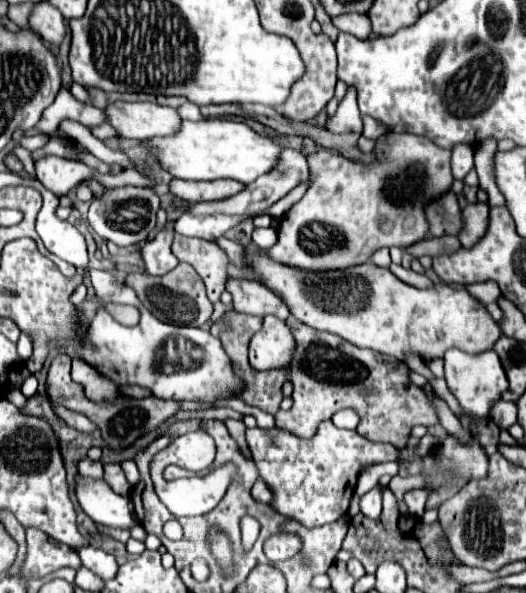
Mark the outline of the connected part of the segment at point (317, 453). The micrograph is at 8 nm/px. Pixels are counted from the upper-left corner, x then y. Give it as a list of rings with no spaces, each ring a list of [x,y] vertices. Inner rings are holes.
[[[324,420],[310,440],[302,440],[300,436],[276,426],[270,430],[256,426],[246,430],[246,442],[252,450],[260,480],[272,490],[274,498],[270,506],[278,514],[288,516],[306,528],[324,526],[348,512],[364,464],[394,462],[400,454],[392,444],[370,442],[356,430],[336,428],[332,420]]]

